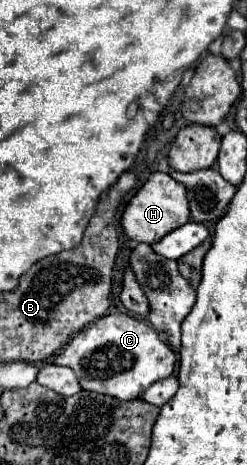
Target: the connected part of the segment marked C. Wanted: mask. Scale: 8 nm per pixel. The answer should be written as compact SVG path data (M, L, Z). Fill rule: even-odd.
M123 312L107 314L77 332L53 360L57 366L71 368L83 390L117 400L139 398L153 382L169 378L175 370L175 362L177 356L171 346L167 346L149 324Z

